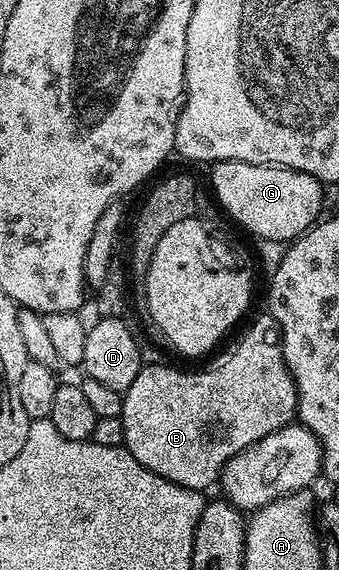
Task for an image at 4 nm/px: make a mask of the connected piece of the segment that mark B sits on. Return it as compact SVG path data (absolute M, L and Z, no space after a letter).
M267 312L261 314L261 318L254 319L252 327L241 336L240 343L229 352L228 359L225 362L218 363L217 366L210 367L209 370L175 370L172 366L141 365L138 376L134 376L134 384L130 384L130 388L123 391L124 403L119 417L122 432L124 433L123 447L131 452L134 460L138 460L138 464L150 468L150 472L154 472L182 488L204 492L207 491L207 486L215 487L219 483L222 468L234 455L250 448L258 440L262 440L262 436L274 432L280 426L289 425L296 418L296 385L290 376L288 366L284 362L284 353L280 347L280 332L277 329L276 319Z

